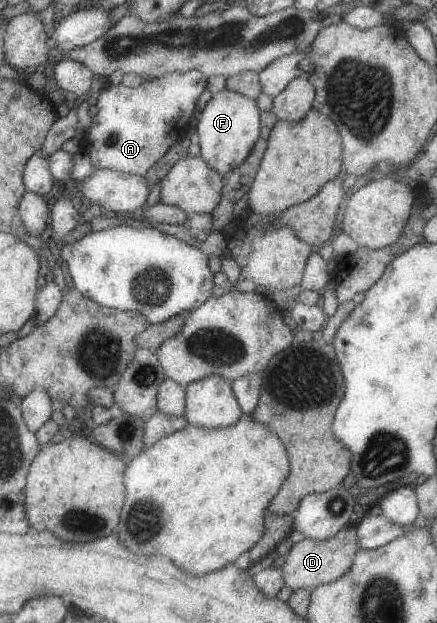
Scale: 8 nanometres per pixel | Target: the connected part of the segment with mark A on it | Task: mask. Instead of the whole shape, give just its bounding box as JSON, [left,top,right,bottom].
[84,70,206,176]

